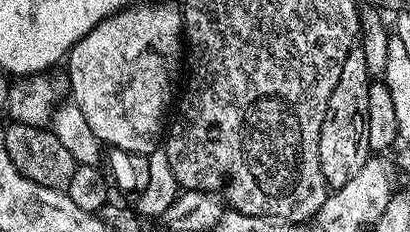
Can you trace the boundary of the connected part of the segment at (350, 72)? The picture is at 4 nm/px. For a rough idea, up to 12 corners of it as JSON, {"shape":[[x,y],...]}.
{"shape":[[350,49],[320,127],[320,171],[331,190],[372,155],[371,80]]}

